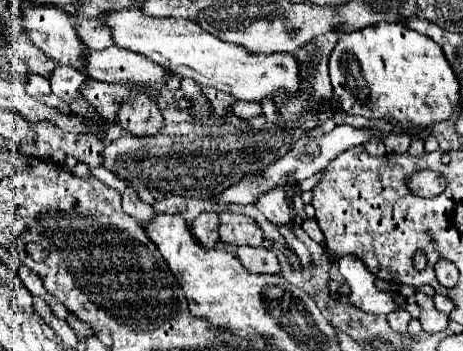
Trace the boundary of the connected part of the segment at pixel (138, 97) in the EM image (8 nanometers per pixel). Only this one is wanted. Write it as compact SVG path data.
M139 92L121 102L119 124L133 136L147 136L157 134L157 130L163 126L163 118L157 102L147 98L145 92Z

